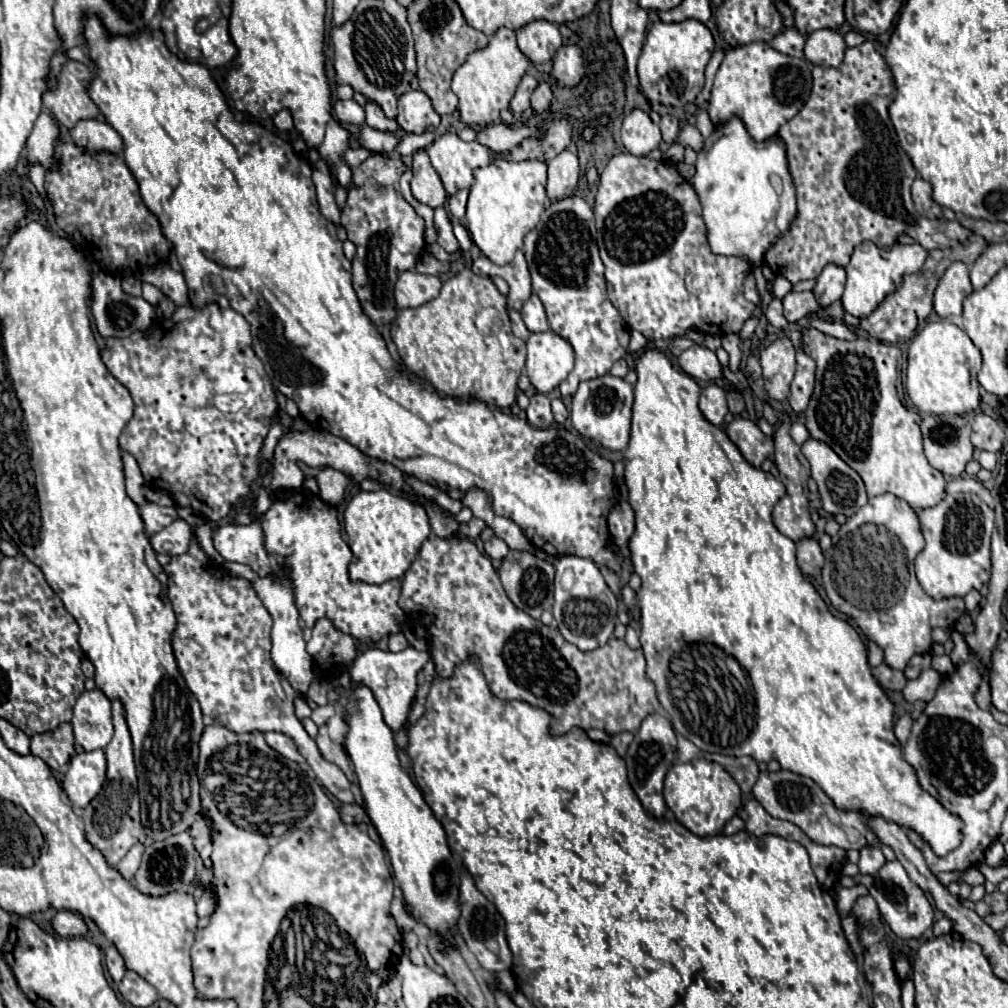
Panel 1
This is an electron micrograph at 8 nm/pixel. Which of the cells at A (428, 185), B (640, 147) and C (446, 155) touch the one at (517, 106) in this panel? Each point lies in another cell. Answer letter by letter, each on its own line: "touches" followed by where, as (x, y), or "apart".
A: apart
B: apart
C: apart

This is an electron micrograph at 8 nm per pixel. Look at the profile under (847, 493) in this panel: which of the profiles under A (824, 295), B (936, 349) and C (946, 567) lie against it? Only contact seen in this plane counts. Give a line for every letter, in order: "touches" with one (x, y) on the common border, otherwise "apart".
A: apart
B: apart
C: apart

